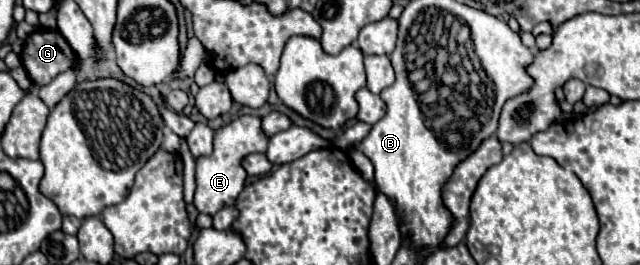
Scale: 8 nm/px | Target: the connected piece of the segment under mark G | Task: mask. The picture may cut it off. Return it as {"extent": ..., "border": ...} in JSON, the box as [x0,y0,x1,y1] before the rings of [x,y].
{"extent":[22,30,78,88],"border":[[[36,30],[26,40],[22,62],[36,88],[52,82],[68,68],[78,68],[78,58],[66,38],[52,30]]]}

